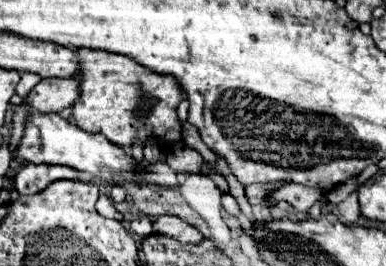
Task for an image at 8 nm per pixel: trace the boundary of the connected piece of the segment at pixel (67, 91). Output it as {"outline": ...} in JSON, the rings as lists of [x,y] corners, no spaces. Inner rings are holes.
{"outline":[[[43,78],[25,98],[25,102],[31,106],[33,112],[49,114],[49,112],[61,112],[63,108],[69,108],[75,104],[75,98],[79,96],[79,86],[75,86],[75,78]]]}

